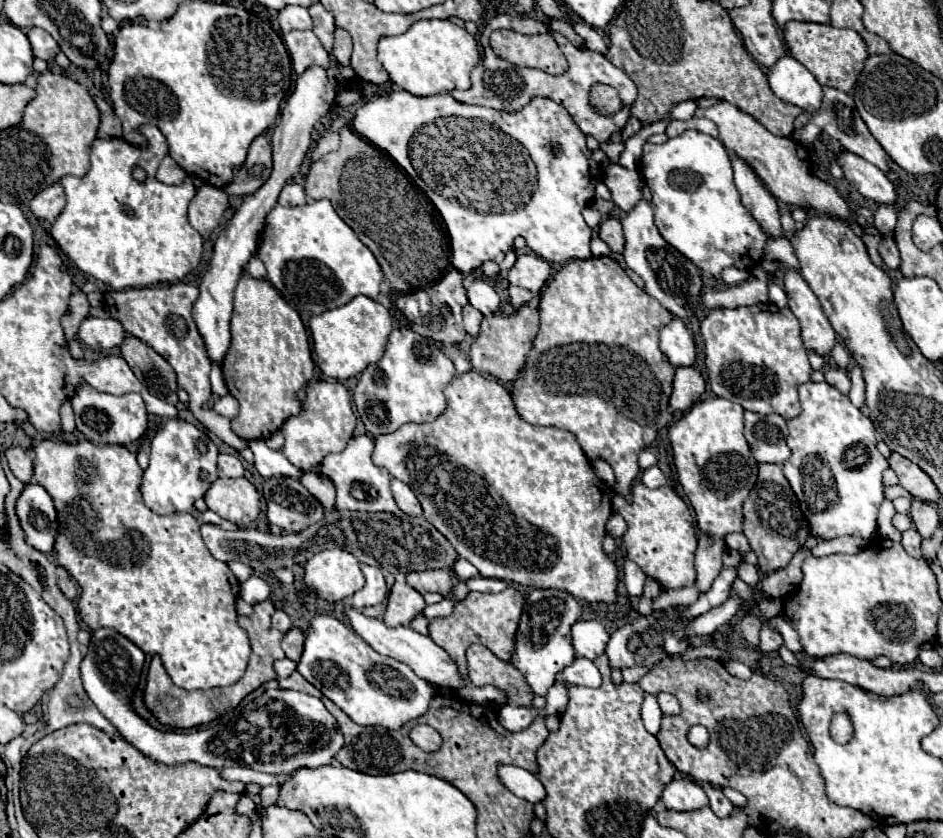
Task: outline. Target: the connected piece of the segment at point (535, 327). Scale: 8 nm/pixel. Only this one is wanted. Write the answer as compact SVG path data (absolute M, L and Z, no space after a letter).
M533 303L521 305L517 313L511 317L503 317L503 315L485 317L481 323L481 333L471 343L471 351L469 351L469 361L473 369L485 375L491 375L503 383L515 381L521 367L525 365L525 357L533 345L537 331L539 331L539 311Z

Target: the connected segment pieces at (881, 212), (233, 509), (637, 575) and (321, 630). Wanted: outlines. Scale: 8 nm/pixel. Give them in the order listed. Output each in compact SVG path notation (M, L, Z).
M881 205L875 213L875 227L881 235L893 235L893 229L897 225L897 213L893 205Z
M245 477L217 479L207 491L205 503L211 511L239 527L253 523L261 511L261 495Z
M626 560L623 566L624 584L629 596L641 596L647 576L633 561Z
M329 615L311 619L309 629L305 631L305 649L297 663L297 671L341 707L357 725L399 729L409 719L421 717L427 711L431 697L437 693L407 665L379 655L349 625Z

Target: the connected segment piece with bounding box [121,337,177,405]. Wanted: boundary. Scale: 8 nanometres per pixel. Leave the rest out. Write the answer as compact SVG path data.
M125 337L121 343L121 357L129 363L137 379L145 385L151 395L171 405L177 403L175 371L147 343L137 337Z

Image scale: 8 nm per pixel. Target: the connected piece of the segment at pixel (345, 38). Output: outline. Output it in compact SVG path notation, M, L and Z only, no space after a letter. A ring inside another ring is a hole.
M337 29L335 31L335 49L333 49L339 65L349 65L349 57L351 57L351 37L345 29Z

